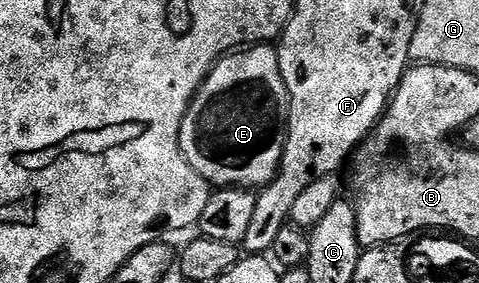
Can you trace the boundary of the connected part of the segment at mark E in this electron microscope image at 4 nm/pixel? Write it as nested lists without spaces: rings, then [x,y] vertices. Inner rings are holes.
[[[258,43],[221,58],[205,76],[185,121],[181,124],[181,149],[185,157],[213,187],[264,187],[277,178],[287,136],[289,92],[279,71],[277,50],[272,44]]]

